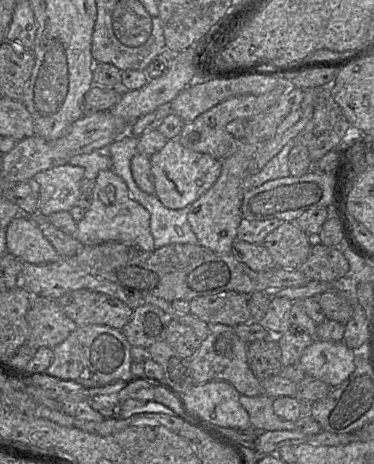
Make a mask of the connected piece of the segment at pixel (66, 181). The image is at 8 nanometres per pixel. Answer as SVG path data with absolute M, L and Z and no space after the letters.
M69 164L37 173L32 182L36 183L38 214L47 218L52 213L68 212L76 206L83 177L82 167Z

